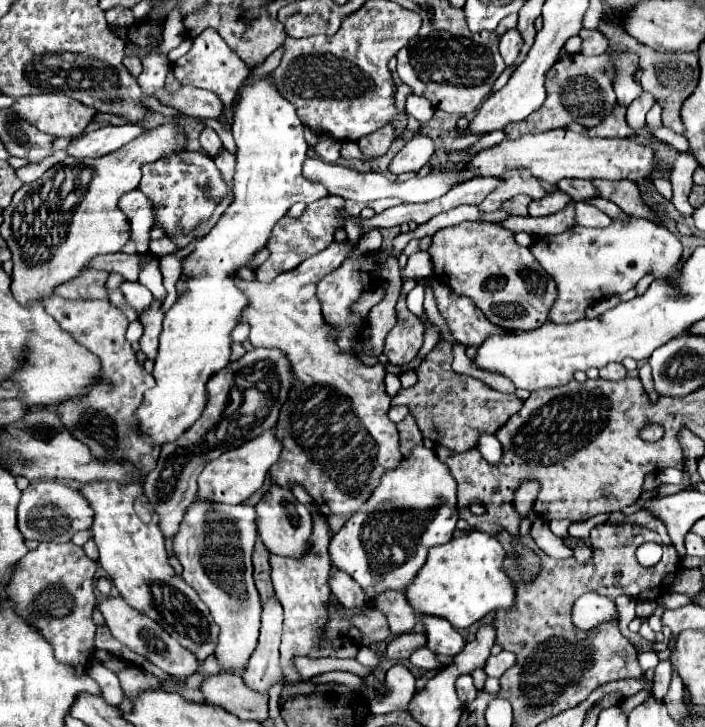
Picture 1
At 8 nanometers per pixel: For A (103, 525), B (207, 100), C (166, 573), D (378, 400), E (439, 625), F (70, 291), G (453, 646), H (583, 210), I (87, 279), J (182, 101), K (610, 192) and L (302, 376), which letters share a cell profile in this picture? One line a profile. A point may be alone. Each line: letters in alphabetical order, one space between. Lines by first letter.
A C
B J
D L
E G
F I
H
K

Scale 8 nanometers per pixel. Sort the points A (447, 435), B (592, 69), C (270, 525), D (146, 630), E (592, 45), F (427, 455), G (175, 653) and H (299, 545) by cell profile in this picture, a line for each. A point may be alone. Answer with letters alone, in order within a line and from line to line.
A
B
C H
D G
E
F

